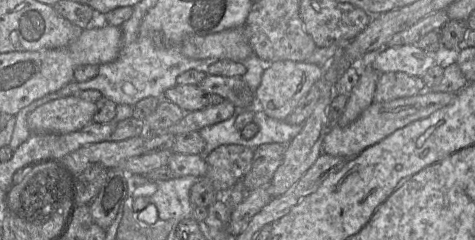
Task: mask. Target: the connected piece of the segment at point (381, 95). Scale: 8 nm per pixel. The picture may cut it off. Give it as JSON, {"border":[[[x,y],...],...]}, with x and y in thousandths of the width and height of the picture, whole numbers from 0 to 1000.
{"border":[[[851,300],[802,304],[794,342],[787,425],[815,425],[863,404],[897,371],[891,329]]]}

